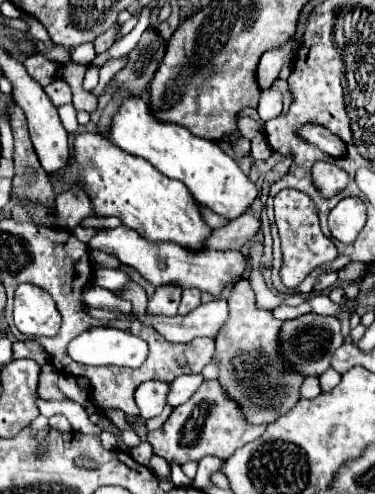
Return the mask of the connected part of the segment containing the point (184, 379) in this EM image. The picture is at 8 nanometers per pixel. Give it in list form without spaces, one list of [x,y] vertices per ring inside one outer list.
[[[179,375],[179,379],[175,379],[169,385],[167,405],[177,407],[177,405],[185,403],[187,399],[191,399],[191,395],[199,389],[201,383],[203,383],[203,377],[201,375]]]

